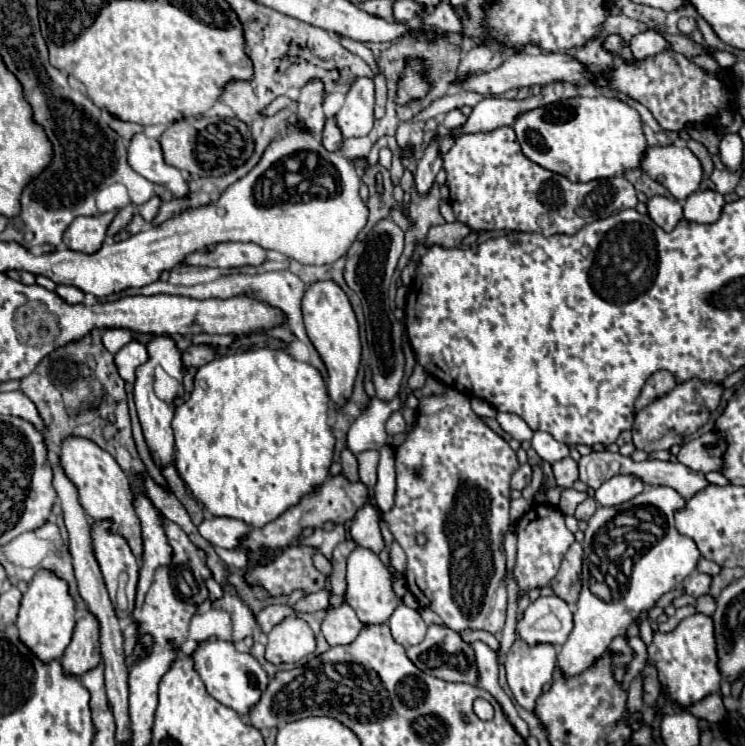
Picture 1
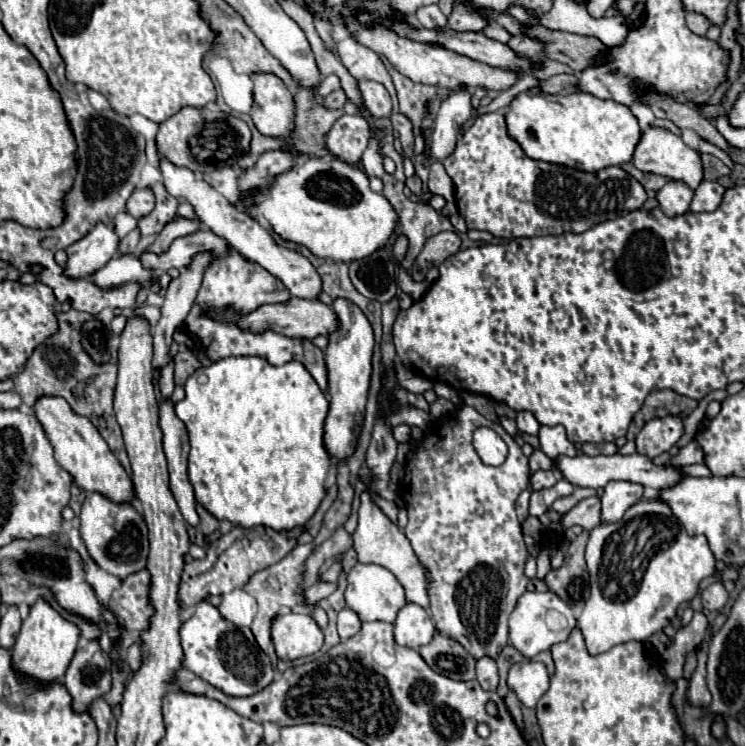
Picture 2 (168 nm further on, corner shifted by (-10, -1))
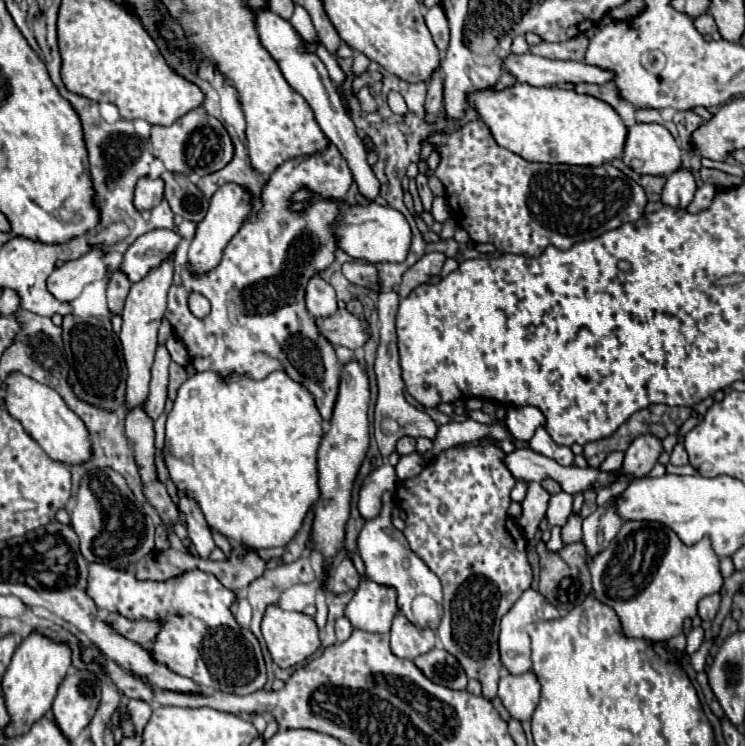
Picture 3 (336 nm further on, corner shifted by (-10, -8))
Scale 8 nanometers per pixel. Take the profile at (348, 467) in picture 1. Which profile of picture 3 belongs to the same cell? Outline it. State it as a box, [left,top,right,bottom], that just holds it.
[359,492,443,618]

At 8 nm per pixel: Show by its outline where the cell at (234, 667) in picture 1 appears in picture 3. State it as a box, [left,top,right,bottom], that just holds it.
[87,564,267,694]

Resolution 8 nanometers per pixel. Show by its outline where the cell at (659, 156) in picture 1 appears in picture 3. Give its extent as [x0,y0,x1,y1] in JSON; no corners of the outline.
[621,122,681,176]

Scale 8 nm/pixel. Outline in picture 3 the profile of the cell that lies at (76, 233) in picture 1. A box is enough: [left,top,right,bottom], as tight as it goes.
[47,248,107,302]

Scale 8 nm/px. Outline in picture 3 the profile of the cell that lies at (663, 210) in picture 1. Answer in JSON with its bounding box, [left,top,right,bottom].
[661,168,697,208]

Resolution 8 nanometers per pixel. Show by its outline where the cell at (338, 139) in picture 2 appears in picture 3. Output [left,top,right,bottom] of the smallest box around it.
[165,152,353,422]

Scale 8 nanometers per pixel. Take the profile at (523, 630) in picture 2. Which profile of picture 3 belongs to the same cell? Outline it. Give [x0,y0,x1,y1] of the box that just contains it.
[499,590,559,674]

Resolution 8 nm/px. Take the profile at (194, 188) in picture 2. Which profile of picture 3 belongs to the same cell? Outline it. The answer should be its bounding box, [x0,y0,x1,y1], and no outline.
[307,276,337,318]

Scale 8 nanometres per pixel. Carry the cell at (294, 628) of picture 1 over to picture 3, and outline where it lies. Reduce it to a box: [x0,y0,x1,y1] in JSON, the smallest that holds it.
[261,604,321,668]

